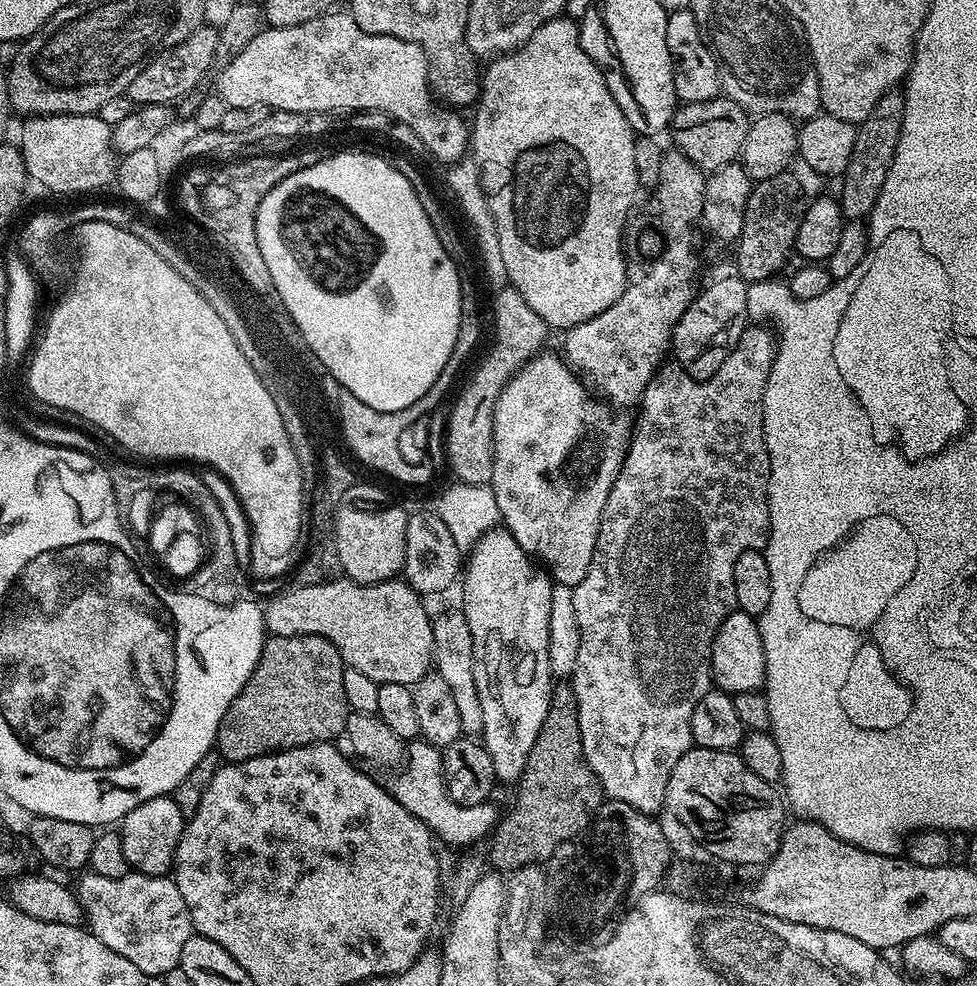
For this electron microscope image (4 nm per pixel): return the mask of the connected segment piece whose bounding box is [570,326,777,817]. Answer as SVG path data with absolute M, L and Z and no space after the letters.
M749 326L745 328L742 338L736 343L735 350L728 355L726 362L722 362L722 366L718 366L716 373L708 380L690 378L684 367L675 362L664 362L660 365L650 378L638 403L640 417L635 417L634 431L628 442L624 465L622 470L618 470L618 478L614 478L614 486L610 486L610 498L606 498L606 506L602 510L590 570L586 570L586 578L582 578L582 582L578 582L572 589L580 645L576 669L570 677L570 686L578 702L578 726L582 734L584 757L600 783L601 793L607 799L624 802L626 806L632 806L634 810L647 816L655 817L659 808L665 807L666 782L670 782L670 770L674 770L674 766L678 766L678 758L682 758L682 754L686 754L688 749L693 747L690 714L694 714L698 698L702 698L702 694L706 694L713 687L712 643L718 626L722 626L725 618L736 608L734 566L738 558L742 558L742 554L761 551L768 543L770 458L764 445L762 402L768 375L772 369L772 359L776 356L776 346L777 341L767 327Z

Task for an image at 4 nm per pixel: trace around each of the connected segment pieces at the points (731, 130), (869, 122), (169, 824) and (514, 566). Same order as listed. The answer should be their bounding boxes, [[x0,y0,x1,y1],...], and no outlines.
[[670,98,749,174],[838,90,904,222],[118,795,186,876],[462,526,554,786]]

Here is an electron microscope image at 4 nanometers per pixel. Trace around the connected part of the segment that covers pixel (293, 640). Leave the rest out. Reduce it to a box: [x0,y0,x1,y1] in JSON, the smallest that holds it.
[214,636,350,764]

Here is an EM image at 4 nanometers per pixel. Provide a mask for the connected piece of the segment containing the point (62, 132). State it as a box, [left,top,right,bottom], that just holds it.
[18,114,118,196]

